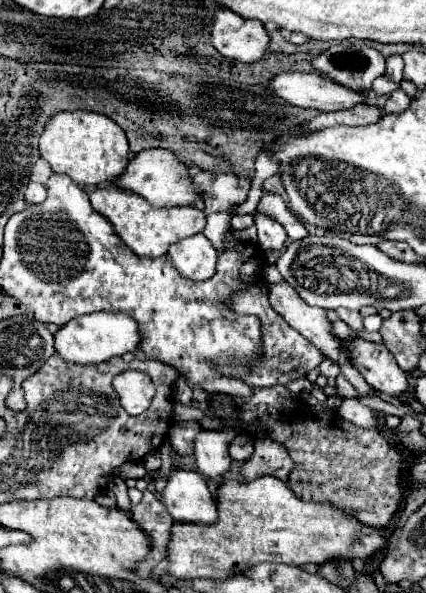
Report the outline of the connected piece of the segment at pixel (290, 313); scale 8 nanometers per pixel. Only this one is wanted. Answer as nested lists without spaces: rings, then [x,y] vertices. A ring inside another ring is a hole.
[[[280,280],[280,282],[276,282],[276,284],[272,284],[270,286],[270,290],[268,290],[268,300],[270,300],[270,306],[294,328],[294,330],[298,330],[306,340],[310,340],[318,350],[322,350],[324,352],[324,356],[326,358],[330,358],[330,360],[334,360],[334,362],[338,362],[340,364],[340,368],[342,368],[342,374],[348,378],[348,382],[362,394],[362,396],[368,396],[370,392],[374,392],[374,388],[370,388],[366,382],[364,382],[364,378],[358,374],[358,370],[350,364],[350,360],[348,360],[348,356],[340,350],[340,340],[336,340],[334,338],[334,334],[332,334],[332,326],[330,326],[330,320],[326,318],[326,312],[322,310],[322,308],[312,308],[312,306],[306,306],[306,302],[302,302],[302,298],[296,294],[296,290],[286,282],[286,280]]]

